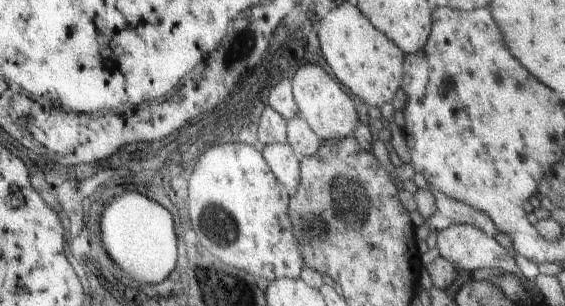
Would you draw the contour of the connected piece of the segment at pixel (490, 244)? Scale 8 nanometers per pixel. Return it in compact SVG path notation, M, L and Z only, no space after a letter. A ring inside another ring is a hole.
M455 224L436 231L436 250L440 257L452 263L456 268L468 270L469 273L476 269L499 268L502 271L519 274L514 259L509 255L493 236L482 232L479 228L467 224Z

